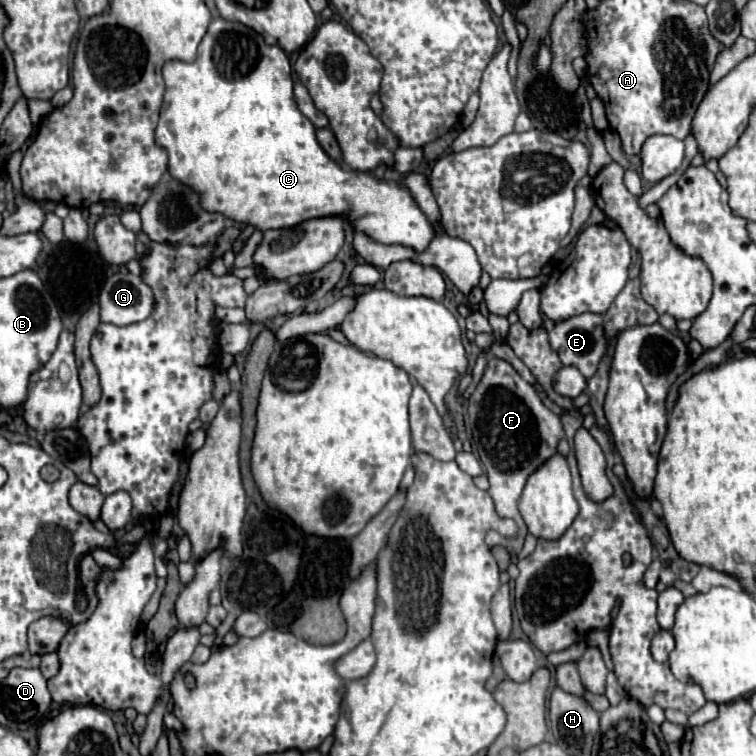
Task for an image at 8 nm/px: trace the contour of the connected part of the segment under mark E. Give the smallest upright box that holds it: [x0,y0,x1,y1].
[550,314,606,378]

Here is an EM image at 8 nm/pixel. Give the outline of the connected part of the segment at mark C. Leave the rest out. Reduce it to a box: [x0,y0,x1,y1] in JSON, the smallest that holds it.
[156,18,434,250]

